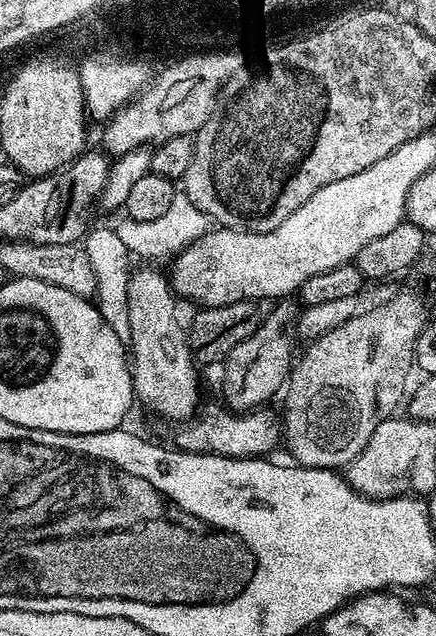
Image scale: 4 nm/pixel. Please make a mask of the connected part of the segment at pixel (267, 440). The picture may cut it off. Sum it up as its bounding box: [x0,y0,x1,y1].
[176,405,283,458]

